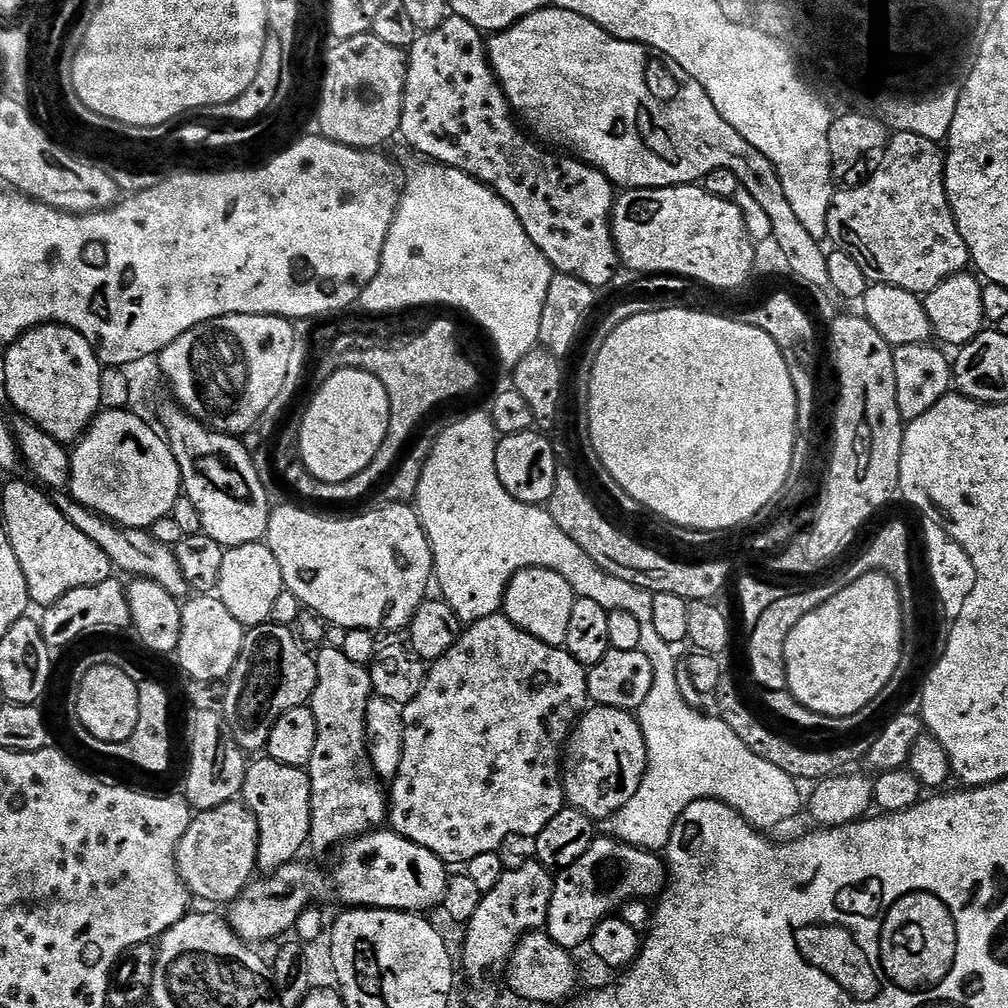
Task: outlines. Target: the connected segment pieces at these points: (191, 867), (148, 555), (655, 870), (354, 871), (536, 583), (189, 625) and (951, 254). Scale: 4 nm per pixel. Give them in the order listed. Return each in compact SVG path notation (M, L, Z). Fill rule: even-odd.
M243 802L214 806L193 815L176 851L176 869L193 897L208 904L231 905L257 875L258 822Z
M57 495L55 502L61 514L74 526L78 526L78 530L82 530L82 534L86 534L90 542L97 544L106 554L106 558L110 558L113 569L120 571L121 568L122 571L129 572L127 575L132 578L158 582L158 586L164 586L166 590L170 590L172 596L177 598L189 595L190 586L186 578L182 578L182 569L178 567L175 551L169 545L158 542L147 531L139 528L122 528L119 524L104 519L72 499L71 495Z
M601 835L593 840L586 852L573 865L568 869L562 869L555 877L546 925L548 937L558 942L558 946L569 950L577 950L576 948L582 947L583 944L585 947L591 941L594 930L607 916L619 913L622 905L631 900L651 901L659 897L666 887L667 880L668 870L665 861L655 851L636 848Z
M373 830L355 837L343 845L344 853L332 872L336 896L344 906L389 908L395 912L427 913L427 908L439 909L444 900L450 877L449 865L426 846L402 838L391 830Z
M523 568L508 583L504 591L502 605L503 615L507 616L514 626L518 626L526 634L538 638L551 648L564 648L566 630L570 630L570 614L574 610L577 599L576 591L562 578L562 574L554 574L549 568Z
M193 595L183 601L180 609L182 634L178 638L178 646L174 653L174 659L180 663L181 670L200 684L212 684L215 680L227 681L242 654L246 631L246 626L238 622L238 618L230 614L230 610L226 610L219 595L208 595L212 596Z
M896 132L880 157L880 165L869 180L862 181L857 188L833 191L827 239L832 240L831 247L835 251L850 254L872 284L889 284L907 292L927 294L949 276L961 275L970 264L968 247L958 230L946 194L945 153L937 141L913 132Z

